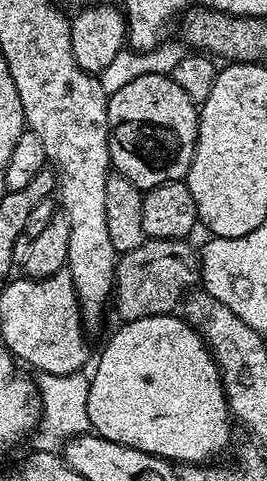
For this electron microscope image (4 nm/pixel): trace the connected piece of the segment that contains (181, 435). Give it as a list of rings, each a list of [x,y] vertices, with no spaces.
[[[176,313],[160,314],[159,316],[147,316],[143,320],[135,320],[118,325],[118,330],[109,338],[109,343],[101,350],[101,359],[97,362],[97,371],[89,378],[89,391],[87,392],[87,416],[92,433],[101,438],[111,440],[115,444],[123,444],[135,448],[139,452],[147,452],[156,457],[165,459],[170,464],[205,464],[216,454],[221,454],[229,446],[229,422],[231,415],[229,404],[225,399],[225,389],[221,383],[221,374],[217,370],[217,362],[213,359],[213,353],[201,339],[200,334],[185,321],[184,317]]]

